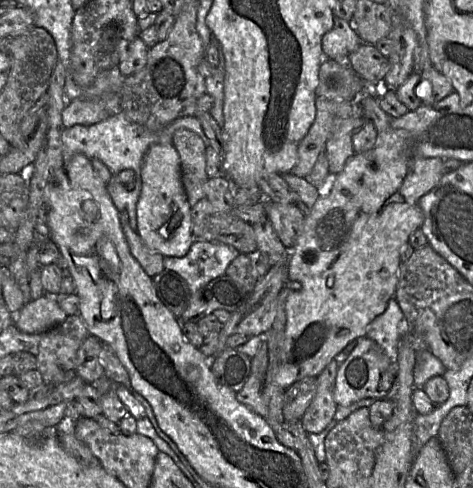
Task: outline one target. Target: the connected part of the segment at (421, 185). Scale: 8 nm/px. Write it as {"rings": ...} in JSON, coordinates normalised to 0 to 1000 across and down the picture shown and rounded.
{"rings":[[[776,176],[770,189],[751,205],[759,232],[782,246],[797,264],[797,287],[786,305],[770,314],[748,314],[732,332],[727,346],[712,359],[700,361],[696,393],[677,402],[660,424],[658,434],[645,443],[638,471],[624,502],[613,510],[609,531],[609,570],[605,588],[609,602],[603,619],[605,668],[600,697],[592,711],[590,750],[579,773],[579,783],[598,797],[611,795],[619,785],[645,773],[670,773],[687,750],[742,699],[774,689],[778,666],[803,643],[808,643],[827,609],[835,607],[844,574],[844,549],[848,541],[848,510],[865,494],[865,484],[886,469],[896,455],[896,439],[886,424],[886,410],[926,377],[939,359],[939,326],[915,322],[899,324],[877,307],[873,277],[856,264],[837,264],[827,256],[829,242],[810,227],[799,211],[797,193]]]}

